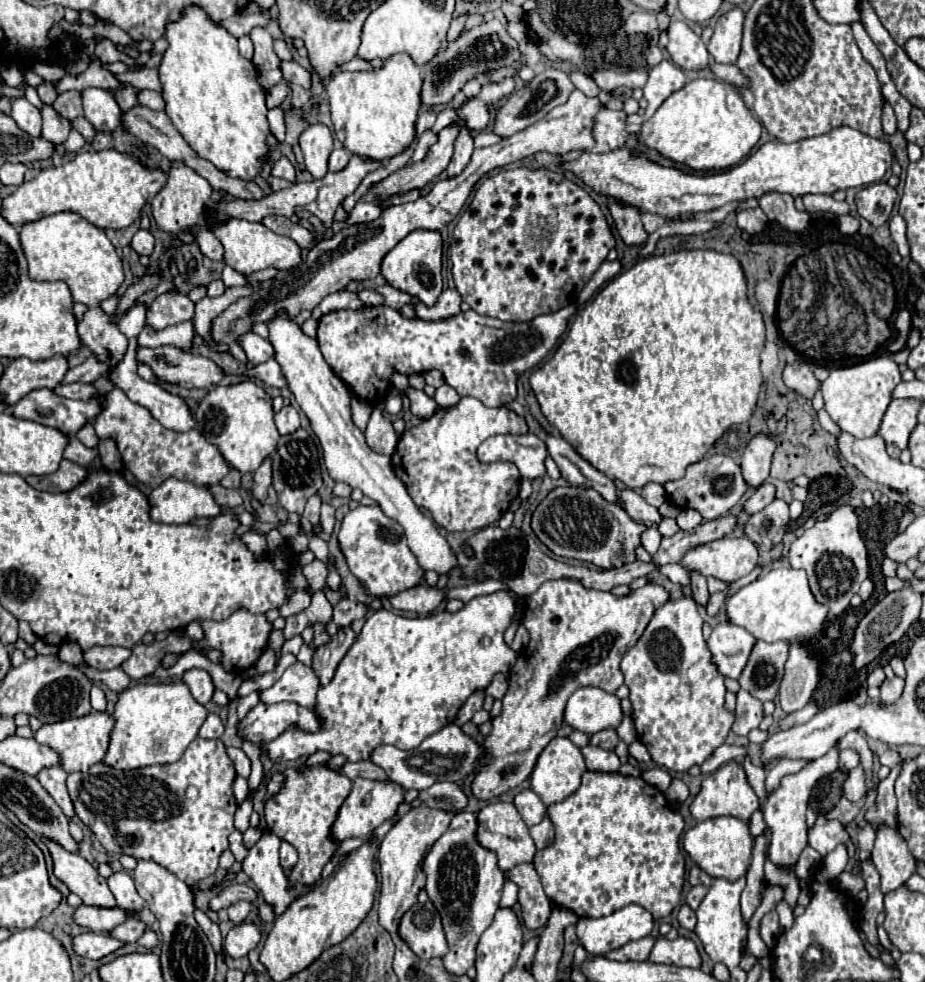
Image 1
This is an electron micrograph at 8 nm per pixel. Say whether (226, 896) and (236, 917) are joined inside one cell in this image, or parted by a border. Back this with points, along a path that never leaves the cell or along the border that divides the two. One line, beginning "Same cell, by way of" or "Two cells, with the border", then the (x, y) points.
Two cells, with the border (227, 909), (233, 903), (241, 901), (248, 901), (255, 904)

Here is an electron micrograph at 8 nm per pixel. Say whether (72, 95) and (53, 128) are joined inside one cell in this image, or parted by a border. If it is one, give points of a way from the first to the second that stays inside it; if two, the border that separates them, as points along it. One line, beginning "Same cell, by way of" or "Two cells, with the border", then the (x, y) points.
Two cells, with the border (52, 106), (60, 116), (71, 121)

